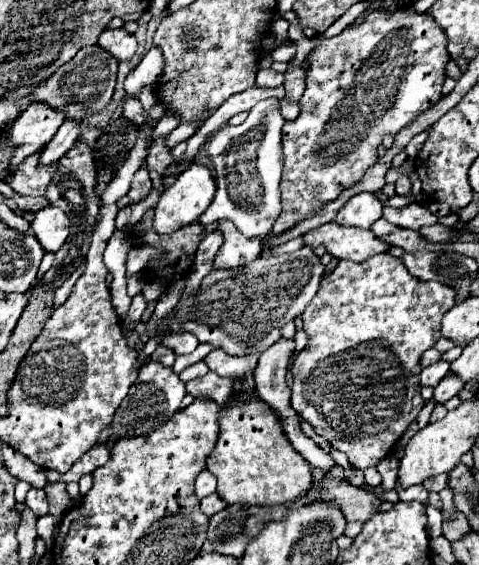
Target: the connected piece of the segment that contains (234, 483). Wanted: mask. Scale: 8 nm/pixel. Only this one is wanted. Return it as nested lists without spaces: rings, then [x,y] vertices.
[[[254,391],[242,401],[232,399],[228,405],[220,407],[218,425],[220,435],[214,451],[206,461],[206,467],[218,479],[218,495],[222,495],[228,505],[294,503],[302,491],[312,487],[310,465],[294,451],[294,447],[290,447],[280,419],[268,403],[258,399]]]

